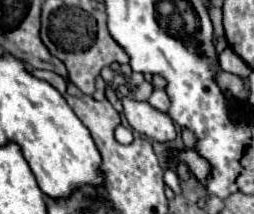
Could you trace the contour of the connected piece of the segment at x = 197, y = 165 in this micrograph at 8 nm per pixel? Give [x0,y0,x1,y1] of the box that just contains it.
[171,151,211,183]

